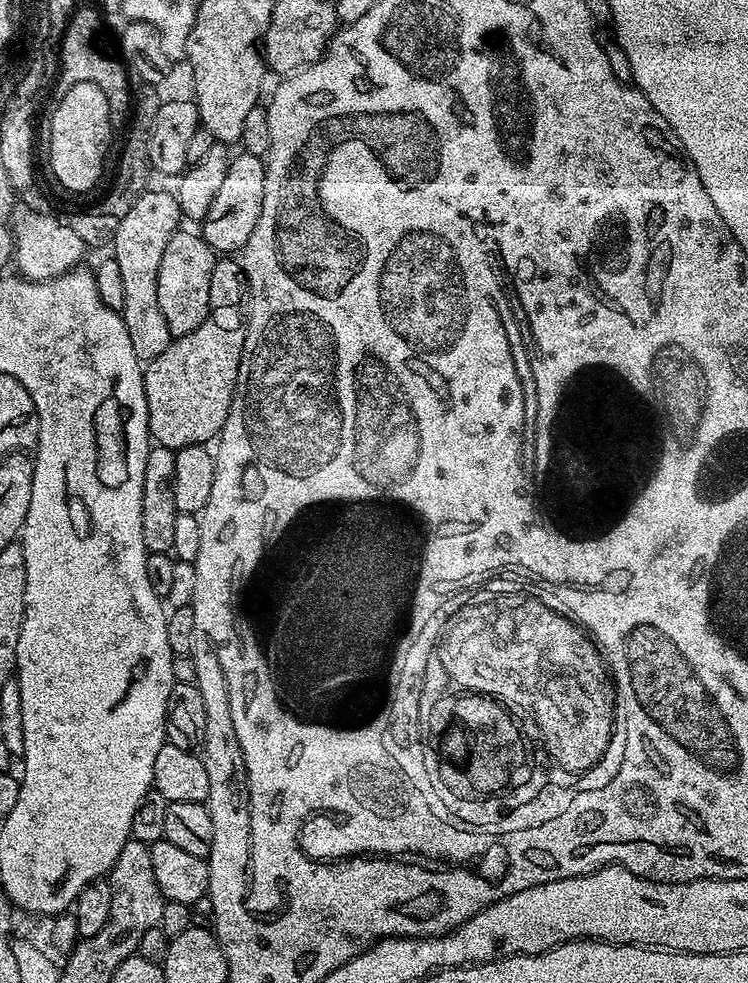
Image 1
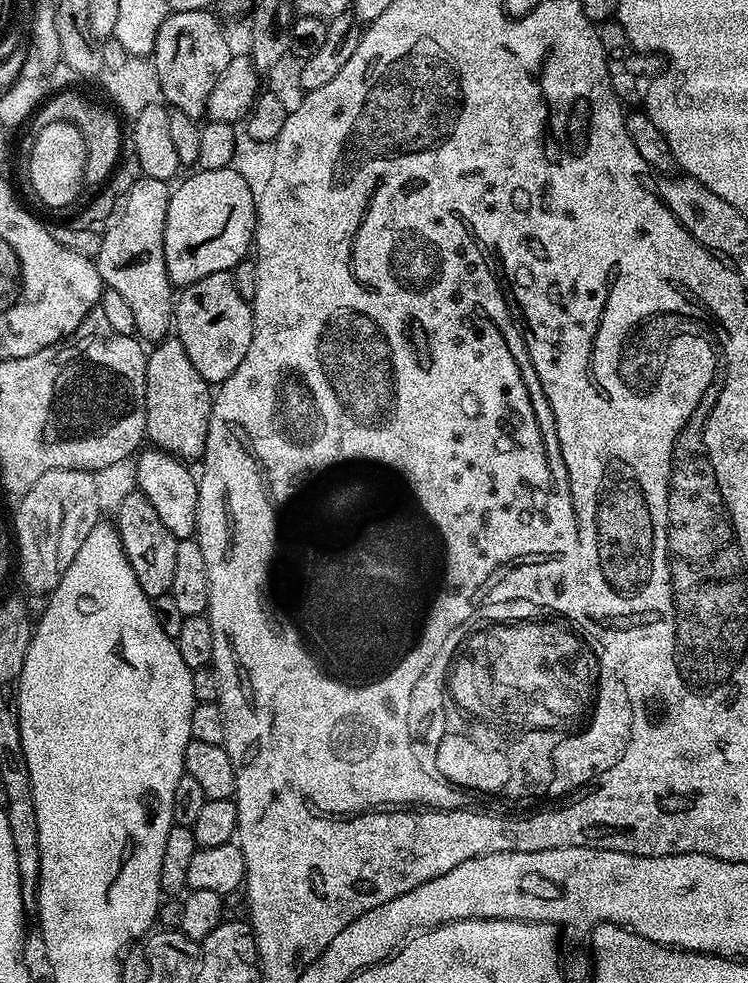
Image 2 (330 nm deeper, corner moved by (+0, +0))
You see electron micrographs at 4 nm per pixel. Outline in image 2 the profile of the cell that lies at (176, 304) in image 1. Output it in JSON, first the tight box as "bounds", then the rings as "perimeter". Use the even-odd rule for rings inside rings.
{"bounds":[174,272,252,385],"perimeter":[[[232,272],[206,274],[206,278],[198,278],[198,282],[179,289],[174,300],[174,334],[182,346],[186,346],[194,370],[198,370],[209,385],[223,384],[234,370],[238,370],[238,362],[242,362],[246,350],[250,350],[252,305],[238,294],[236,277]]]}

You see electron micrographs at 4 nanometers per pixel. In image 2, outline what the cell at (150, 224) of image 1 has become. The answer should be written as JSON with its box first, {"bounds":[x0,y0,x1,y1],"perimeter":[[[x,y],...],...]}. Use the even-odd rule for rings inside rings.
{"bounds":[94,175,174,342],"perimeter":[[[141,175],[140,180],[134,182],[134,186],[130,186],[130,190],[122,194],[122,198],[118,198],[114,214],[110,214],[110,222],[102,233],[100,249],[94,257],[101,285],[115,290],[127,302],[130,311],[134,313],[135,335],[144,342],[159,342],[174,328],[174,285],[168,277],[164,258],[164,231],[169,195],[169,181]]]}

